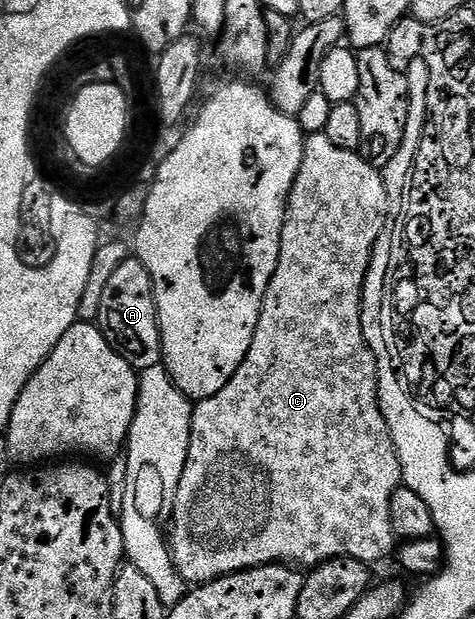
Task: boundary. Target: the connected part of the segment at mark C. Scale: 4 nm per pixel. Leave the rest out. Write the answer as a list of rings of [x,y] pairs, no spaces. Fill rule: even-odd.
[[[311,134],[306,140],[304,157],[300,161],[300,173],[296,173],[296,181],[286,202],[280,257],[276,273],[264,293],[260,321],[256,325],[248,357],[242,362],[240,369],[236,369],[232,381],[228,381],[224,389],[220,389],[220,393],[201,400],[194,408],[188,461],[184,465],[184,477],[180,477],[174,494],[174,516],[170,519],[170,527],[168,523],[170,556],[174,558],[176,569],[187,584],[211,583],[221,575],[231,575],[253,567],[297,565],[302,569],[313,569],[330,559],[355,559],[367,565],[375,565],[374,563],[388,558],[389,555],[391,558],[396,547],[396,536],[392,529],[390,502],[392,493],[396,493],[402,483],[402,466],[390,430],[384,421],[384,413],[380,413],[376,357],[372,349],[368,349],[368,341],[364,341],[364,325],[360,325],[364,281],[374,247],[387,227],[388,217],[389,197],[384,189],[381,170],[362,158],[358,151],[332,145],[326,134]]]

